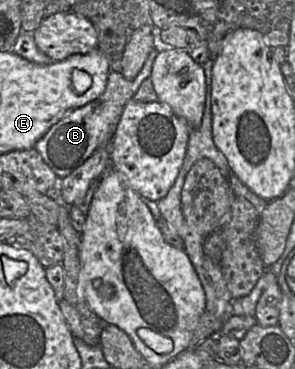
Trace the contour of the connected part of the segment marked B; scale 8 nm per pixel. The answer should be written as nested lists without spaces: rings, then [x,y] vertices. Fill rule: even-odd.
[[[157,48],[149,53],[142,68],[132,80],[126,79],[120,72],[110,70],[106,87],[98,98],[68,112],[35,143],[33,148],[59,179],[68,176],[83,164],[99,146],[109,141],[111,143],[125,104],[133,97],[142,81],[150,77],[157,53]]]

